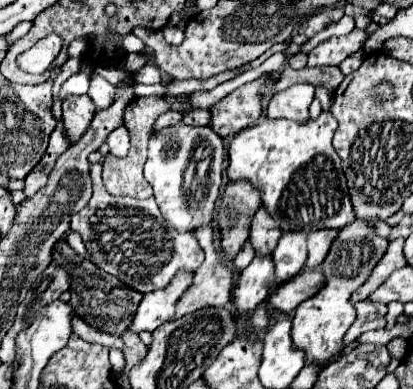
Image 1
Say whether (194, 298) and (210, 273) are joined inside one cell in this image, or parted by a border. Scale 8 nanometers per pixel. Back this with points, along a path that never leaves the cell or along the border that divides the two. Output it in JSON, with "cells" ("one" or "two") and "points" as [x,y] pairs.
{"cells":"one","points":[[203,285]]}

